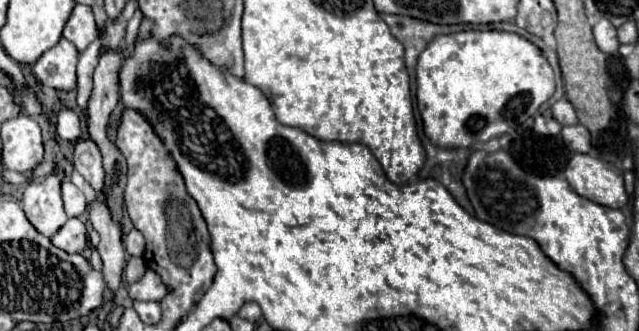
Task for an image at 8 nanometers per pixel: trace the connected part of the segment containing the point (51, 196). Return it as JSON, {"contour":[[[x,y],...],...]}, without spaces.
{"contour":[[[57,171],[43,181],[31,181],[21,199],[21,207],[31,225],[49,239],[67,221],[61,201],[61,181],[63,171]]]}

